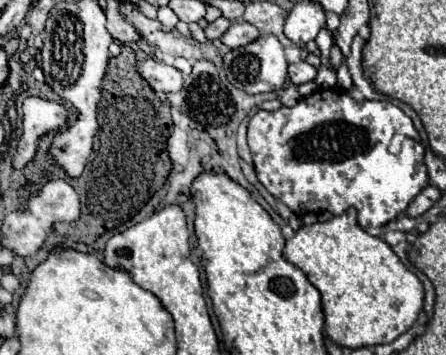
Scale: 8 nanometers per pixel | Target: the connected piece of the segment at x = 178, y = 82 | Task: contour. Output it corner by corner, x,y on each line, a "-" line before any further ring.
156,59
140,61
138,71
154,91
170,93
182,87
182,73
170,65
160,65
160,61

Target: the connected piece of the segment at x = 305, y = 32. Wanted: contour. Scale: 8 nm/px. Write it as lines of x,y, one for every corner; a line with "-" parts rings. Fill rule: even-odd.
300,1
294,5
294,9
290,11
286,19
284,35
298,47
304,47
308,41
316,39
324,23
326,23
324,9
318,3

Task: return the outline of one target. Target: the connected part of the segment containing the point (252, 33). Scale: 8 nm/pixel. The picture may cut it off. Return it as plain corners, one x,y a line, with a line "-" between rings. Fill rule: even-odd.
234,21
228,31
222,35
222,43
230,49
236,49
236,47
242,47
244,43
250,43
252,39
256,39
256,35
260,35
260,31
246,23
246,21

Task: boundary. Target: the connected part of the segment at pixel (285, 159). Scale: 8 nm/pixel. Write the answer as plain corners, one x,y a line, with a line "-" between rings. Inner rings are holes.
316,89
310,97
302,97
294,107
280,107
278,111
258,109
248,123
248,145
254,157
258,181
270,195
280,199
296,215
328,211
342,215
350,207
358,211
358,225
362,229
382,227
402,215
408,203
426,187
428,175
424,165
424,147
418,137
408,137
398,155
388,151
394,133
416,131
412,119
390,101
354,101
346,91

